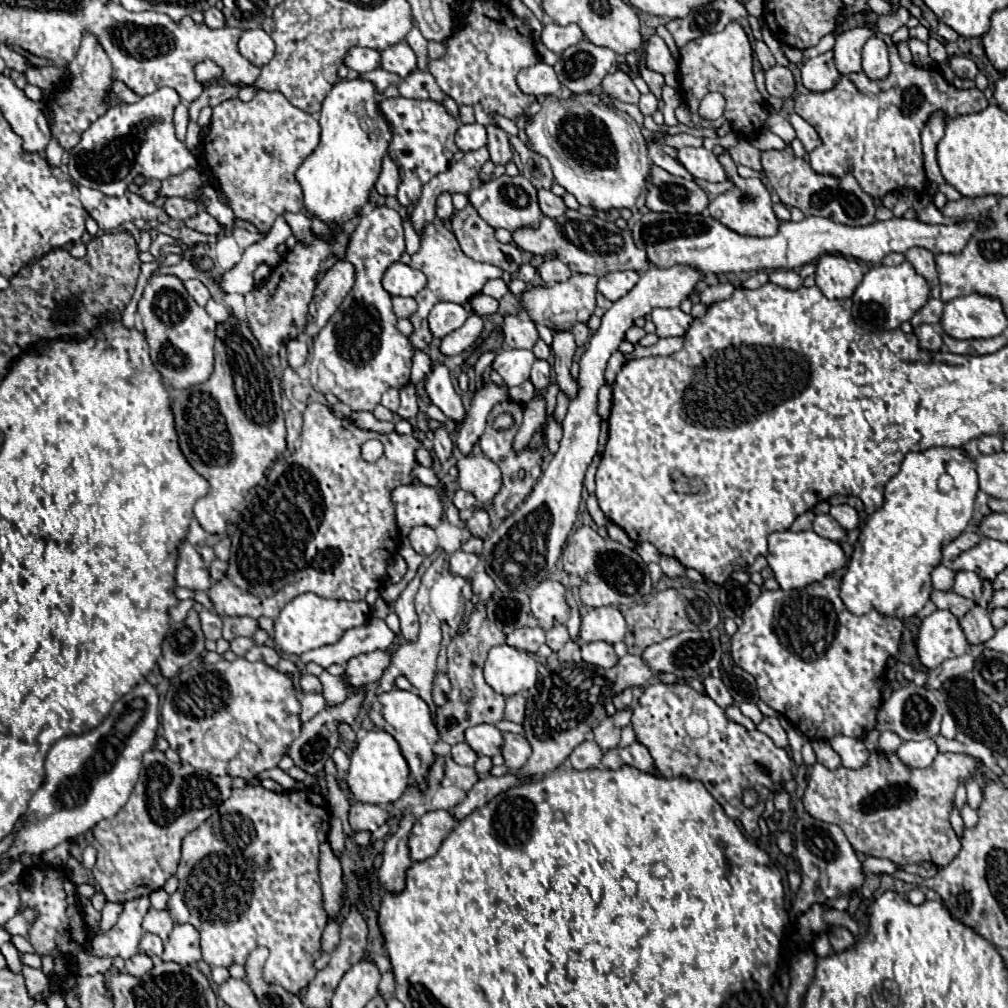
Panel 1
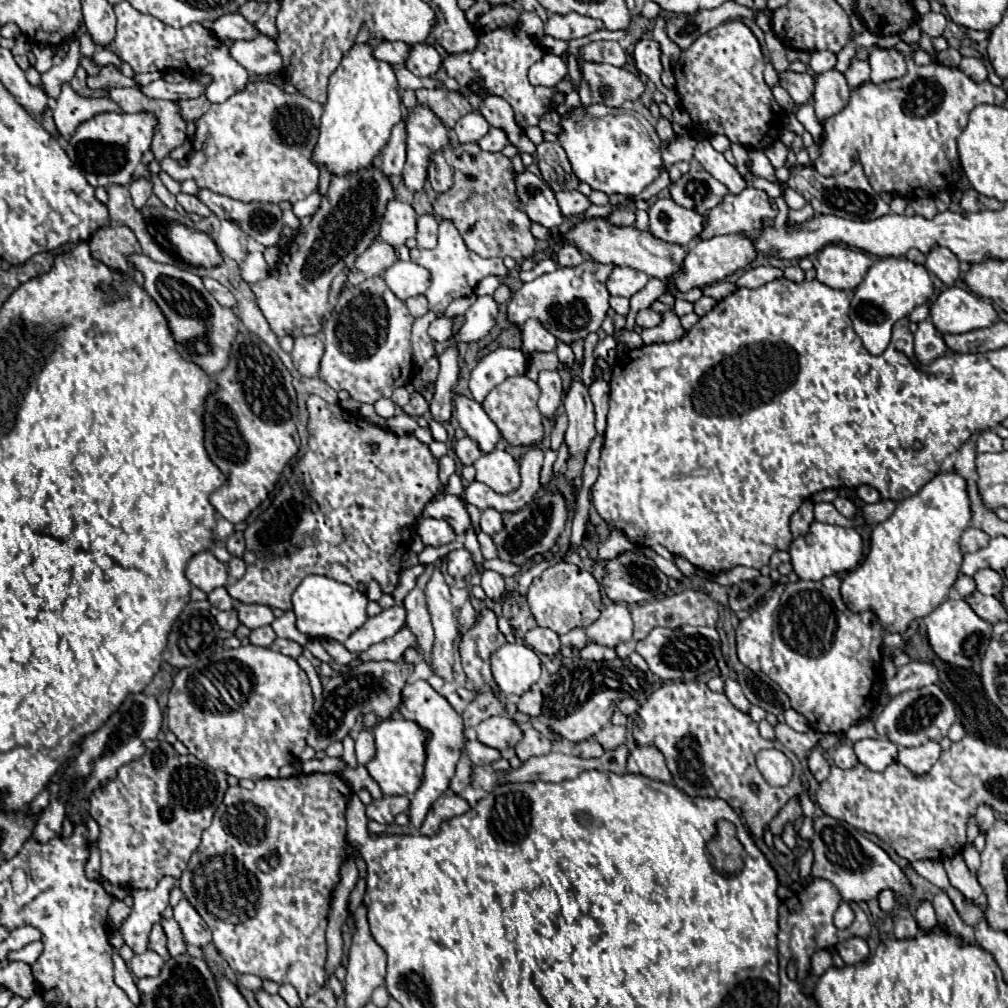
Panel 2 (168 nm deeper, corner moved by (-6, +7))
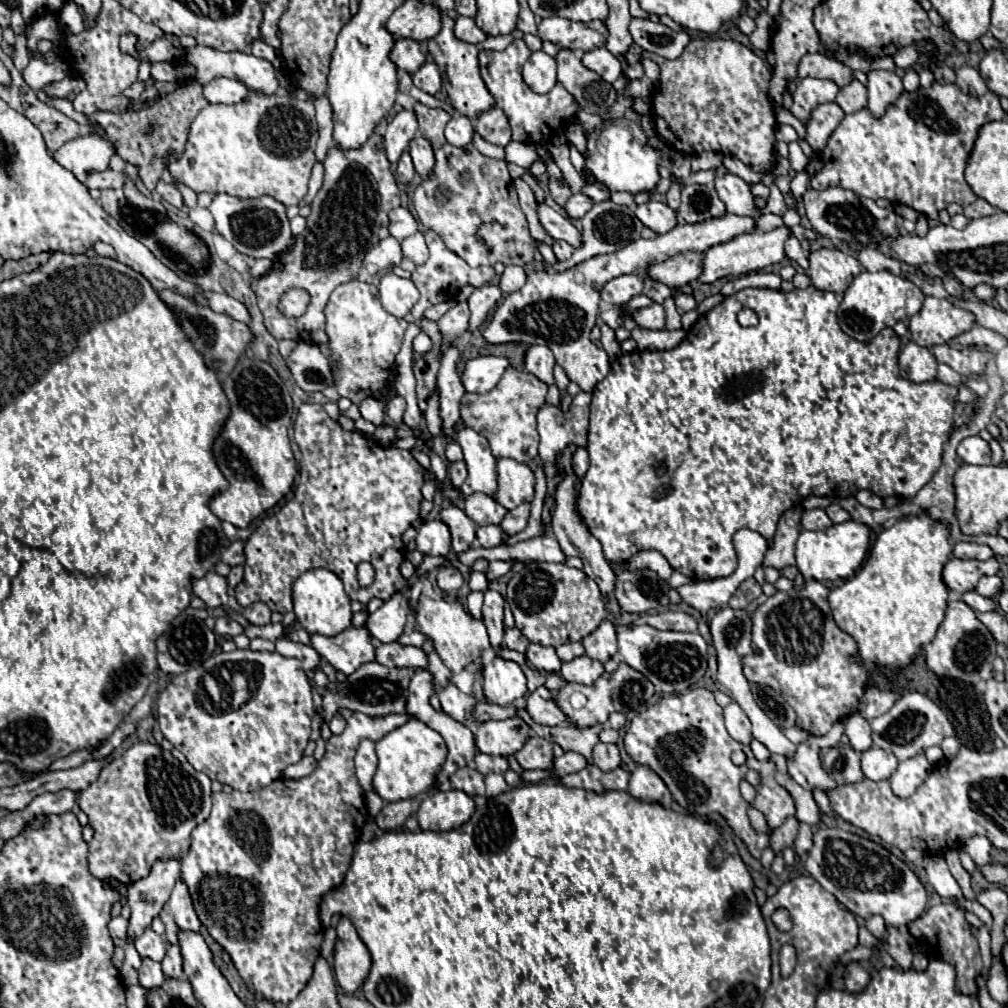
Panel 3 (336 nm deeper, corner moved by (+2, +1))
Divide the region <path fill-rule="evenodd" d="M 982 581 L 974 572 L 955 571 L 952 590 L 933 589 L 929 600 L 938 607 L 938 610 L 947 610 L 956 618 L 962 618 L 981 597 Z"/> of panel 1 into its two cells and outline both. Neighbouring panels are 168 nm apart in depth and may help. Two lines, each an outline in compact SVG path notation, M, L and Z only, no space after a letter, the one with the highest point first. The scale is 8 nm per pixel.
M955 571L954 584L951 591L977 602L982 593L982 579L971 571Z
M933 589L929 600L938 607L938 610L950 611L956 618L962 618L975 605L972 599L966 599L966 597L962 597L951 590L940 591Z

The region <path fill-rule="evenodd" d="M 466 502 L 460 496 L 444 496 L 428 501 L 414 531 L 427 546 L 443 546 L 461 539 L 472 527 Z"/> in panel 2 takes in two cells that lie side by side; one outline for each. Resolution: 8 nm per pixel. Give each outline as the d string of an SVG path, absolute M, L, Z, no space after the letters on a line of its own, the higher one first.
M444 496L442 499L428 501L421 516L436 519L445 519L457 537L461 539L465 532L472 527L470 514L466 510L466 502L460 496Z
M420 516L417 519L414 531L422 538L427 546L443 546L459 538L454 533L452 526L445 519L436 519Z

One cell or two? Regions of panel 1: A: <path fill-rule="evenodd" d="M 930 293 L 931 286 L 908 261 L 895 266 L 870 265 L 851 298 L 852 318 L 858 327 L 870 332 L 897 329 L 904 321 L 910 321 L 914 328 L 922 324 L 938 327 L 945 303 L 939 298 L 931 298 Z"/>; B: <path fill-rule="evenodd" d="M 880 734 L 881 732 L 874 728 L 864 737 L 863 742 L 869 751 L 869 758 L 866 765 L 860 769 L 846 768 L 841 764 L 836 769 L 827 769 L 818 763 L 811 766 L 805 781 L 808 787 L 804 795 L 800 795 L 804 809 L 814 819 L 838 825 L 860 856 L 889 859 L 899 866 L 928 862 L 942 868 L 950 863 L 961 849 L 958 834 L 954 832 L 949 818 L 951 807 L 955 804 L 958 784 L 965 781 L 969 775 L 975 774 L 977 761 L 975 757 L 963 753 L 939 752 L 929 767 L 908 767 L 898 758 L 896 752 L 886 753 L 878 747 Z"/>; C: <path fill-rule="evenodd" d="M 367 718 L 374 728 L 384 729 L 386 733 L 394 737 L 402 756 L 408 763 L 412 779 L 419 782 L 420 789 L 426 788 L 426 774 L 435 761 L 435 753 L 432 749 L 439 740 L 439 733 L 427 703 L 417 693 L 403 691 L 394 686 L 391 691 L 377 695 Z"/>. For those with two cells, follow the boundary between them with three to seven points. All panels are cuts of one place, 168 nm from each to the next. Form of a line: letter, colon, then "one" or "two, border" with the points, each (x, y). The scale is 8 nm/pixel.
A: two, border (931, 298), (911, 317), (910, 321)
B: one
C: one

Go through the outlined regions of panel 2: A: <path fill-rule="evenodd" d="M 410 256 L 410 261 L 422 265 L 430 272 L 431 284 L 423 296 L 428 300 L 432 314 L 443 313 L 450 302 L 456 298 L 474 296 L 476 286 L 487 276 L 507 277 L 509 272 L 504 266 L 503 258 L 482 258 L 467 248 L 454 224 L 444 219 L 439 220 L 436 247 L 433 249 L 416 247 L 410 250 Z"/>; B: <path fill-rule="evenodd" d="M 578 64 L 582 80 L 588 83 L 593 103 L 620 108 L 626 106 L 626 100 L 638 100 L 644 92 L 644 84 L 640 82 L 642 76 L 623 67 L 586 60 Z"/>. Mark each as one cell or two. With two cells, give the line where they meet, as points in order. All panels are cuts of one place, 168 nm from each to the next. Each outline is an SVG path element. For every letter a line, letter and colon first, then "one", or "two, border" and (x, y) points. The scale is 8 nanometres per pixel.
A: one
B: one

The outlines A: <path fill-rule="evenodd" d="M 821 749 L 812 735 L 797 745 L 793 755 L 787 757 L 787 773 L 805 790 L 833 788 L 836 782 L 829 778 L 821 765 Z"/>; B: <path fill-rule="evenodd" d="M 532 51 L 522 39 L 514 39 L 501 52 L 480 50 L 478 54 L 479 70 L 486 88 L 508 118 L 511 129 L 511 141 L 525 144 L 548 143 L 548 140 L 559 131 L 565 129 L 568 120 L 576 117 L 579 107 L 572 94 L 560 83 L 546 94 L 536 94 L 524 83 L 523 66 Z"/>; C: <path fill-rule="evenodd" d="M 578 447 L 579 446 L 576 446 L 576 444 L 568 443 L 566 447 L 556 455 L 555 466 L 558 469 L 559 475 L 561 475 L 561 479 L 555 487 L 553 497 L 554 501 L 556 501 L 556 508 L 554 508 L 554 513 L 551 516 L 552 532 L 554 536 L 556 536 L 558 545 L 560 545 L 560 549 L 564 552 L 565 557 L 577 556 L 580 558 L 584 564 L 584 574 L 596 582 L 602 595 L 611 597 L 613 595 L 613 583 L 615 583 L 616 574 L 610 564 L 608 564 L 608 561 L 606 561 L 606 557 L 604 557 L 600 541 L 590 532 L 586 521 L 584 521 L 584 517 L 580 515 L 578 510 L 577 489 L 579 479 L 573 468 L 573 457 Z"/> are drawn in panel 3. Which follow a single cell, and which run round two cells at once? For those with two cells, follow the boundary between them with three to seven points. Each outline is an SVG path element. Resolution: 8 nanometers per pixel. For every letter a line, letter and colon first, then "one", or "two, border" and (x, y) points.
A: one
B: one
C: one

